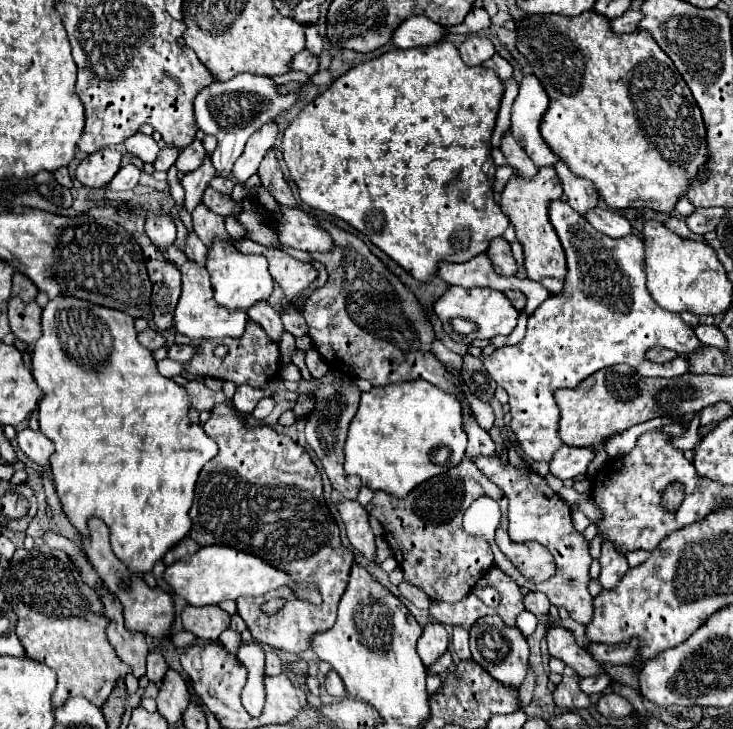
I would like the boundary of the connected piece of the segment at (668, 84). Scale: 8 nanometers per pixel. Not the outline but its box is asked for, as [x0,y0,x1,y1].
[517,10,707,212]

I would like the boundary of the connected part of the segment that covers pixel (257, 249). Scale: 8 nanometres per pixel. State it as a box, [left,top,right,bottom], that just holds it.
[233,238,317,304]

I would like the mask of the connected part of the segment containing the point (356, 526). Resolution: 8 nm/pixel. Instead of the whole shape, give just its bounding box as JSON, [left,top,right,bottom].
[337,498,375,564]

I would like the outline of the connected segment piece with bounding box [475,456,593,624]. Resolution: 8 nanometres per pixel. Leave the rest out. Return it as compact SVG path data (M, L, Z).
M487 456L487 458L477 458L475 460L477 468L493 482L497 484L503 494L509 500L509 538L517 542L527 542L535 540L551 550L555 556L557 564L557 574L549 578L547 582L531 582L521 576L517 576L517 584L527 588L527 590L539 590L547 594L553 606L563 606L569 616L581 624L587 624L589 618L593 618L593 598L587 592L587 584L591 580L589 576L589 564L591 564L591 554L589 554L589 544L585 538L573 528L571 522L571 508L557 496L545 478L539 474L531 472L529 468L513 468L511 464L501 464L499 456Z

